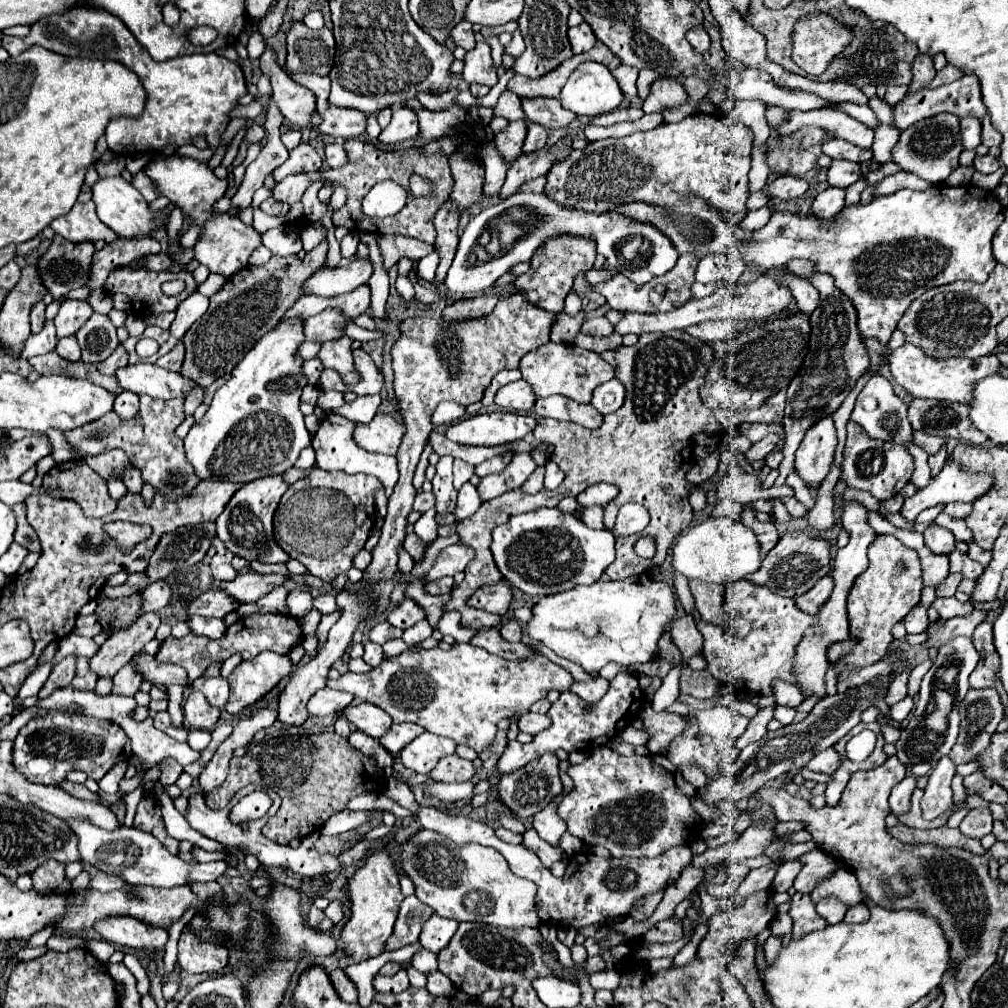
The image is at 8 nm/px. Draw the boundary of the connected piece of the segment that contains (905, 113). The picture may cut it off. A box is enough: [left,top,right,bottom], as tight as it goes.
[893,75,987,131]

